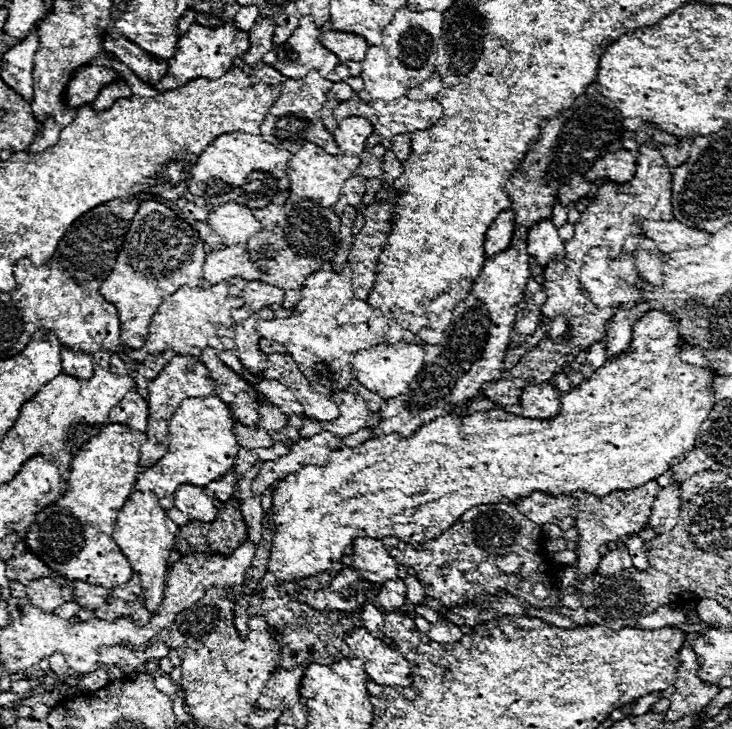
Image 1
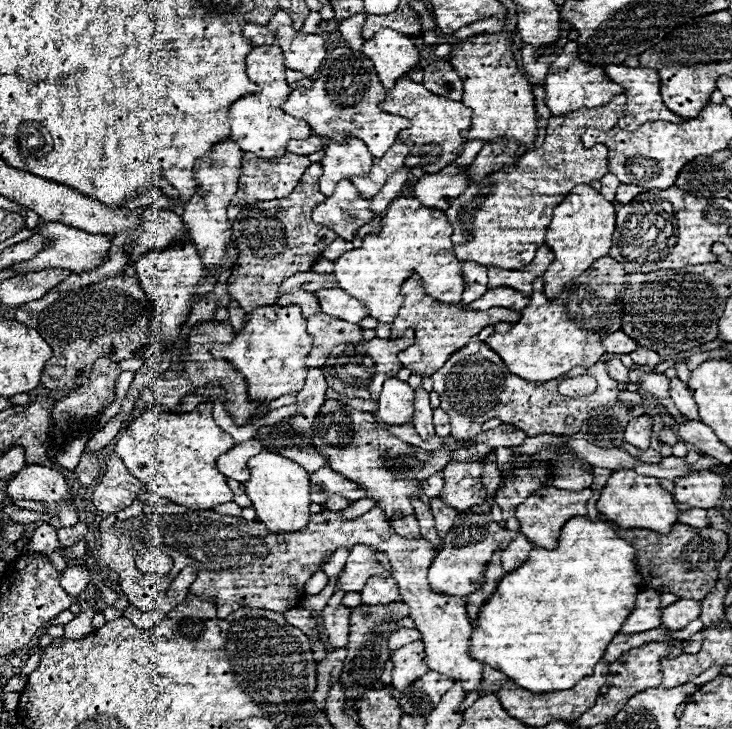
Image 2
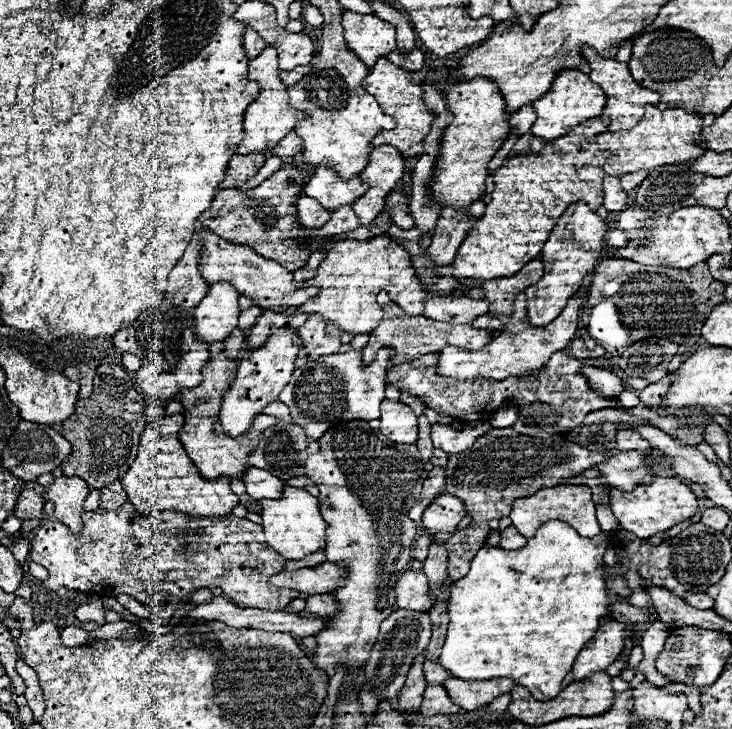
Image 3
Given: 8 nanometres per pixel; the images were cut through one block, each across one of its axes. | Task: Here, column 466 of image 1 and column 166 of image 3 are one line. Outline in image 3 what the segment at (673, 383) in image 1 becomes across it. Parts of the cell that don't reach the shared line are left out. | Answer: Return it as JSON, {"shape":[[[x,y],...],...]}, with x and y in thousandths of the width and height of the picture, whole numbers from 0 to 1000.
{"shape":[[[249,568],[221,571],[208,579],[199,579],[199,587],[191,598],[189,623],[175,647],[167,656],[175,686],[183,691],[186,702],[208,700],[240,700],[257,702],[262,708],[292,708],[314,705],[317,697],[328,689],[314,672],[314,656],[279,658],[268,645],[265,634],[257,628],[251,612],[243,604],[243,593],[251,584]]]}

